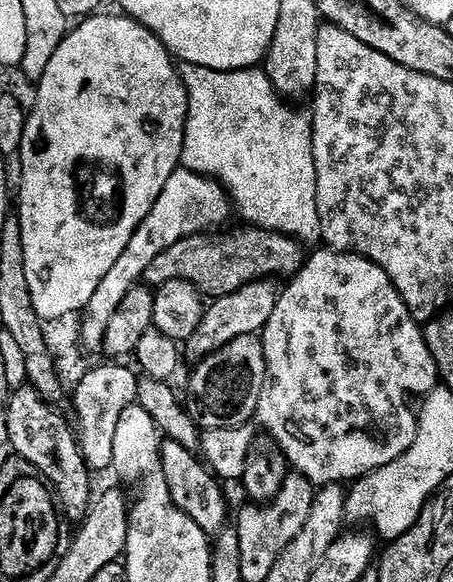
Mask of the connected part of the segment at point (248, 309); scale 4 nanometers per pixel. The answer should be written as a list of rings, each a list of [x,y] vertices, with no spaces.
[[[272,280],[256,281],[250,285],[239,287],[231,295],[223,295],[210,300],[205,307],[203,319],[199,319],[199,327],[195,327],[195,335],[184,342],[183,353],[186,358],[190,357],[190,362],[196,363],[205,357],[210,357],[215,351],[227,347],[234,339],[239,339],[243,335],[257,335],[262,332],[275,312],[275,303],[279,296],[279,289]]]

